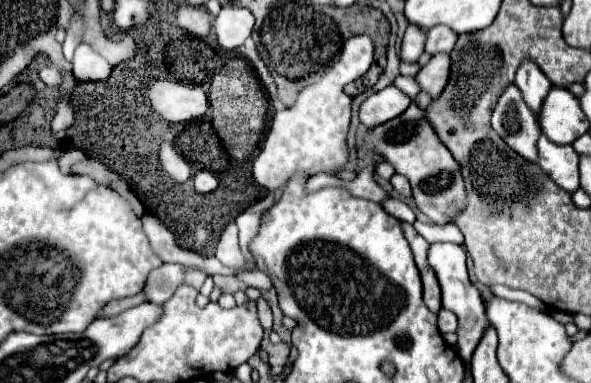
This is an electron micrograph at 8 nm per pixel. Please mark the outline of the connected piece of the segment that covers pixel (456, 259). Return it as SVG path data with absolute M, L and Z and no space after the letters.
M433 243L429 247L429 265L437 273L437 279L439 279L439 285L441 285L441 293L443 293L443 299L441 299L443 307L453 311L457 315L457 319L459 319L459 329L457 329L459 355L463 357L465 363L469 363L475 347L479 345L485 329L489 327L489 319L485 315L485 305L481 301L481 295L479 295L477 287L469 281L465 259L467 259L465 249L461 245L455 245L455 243Z

